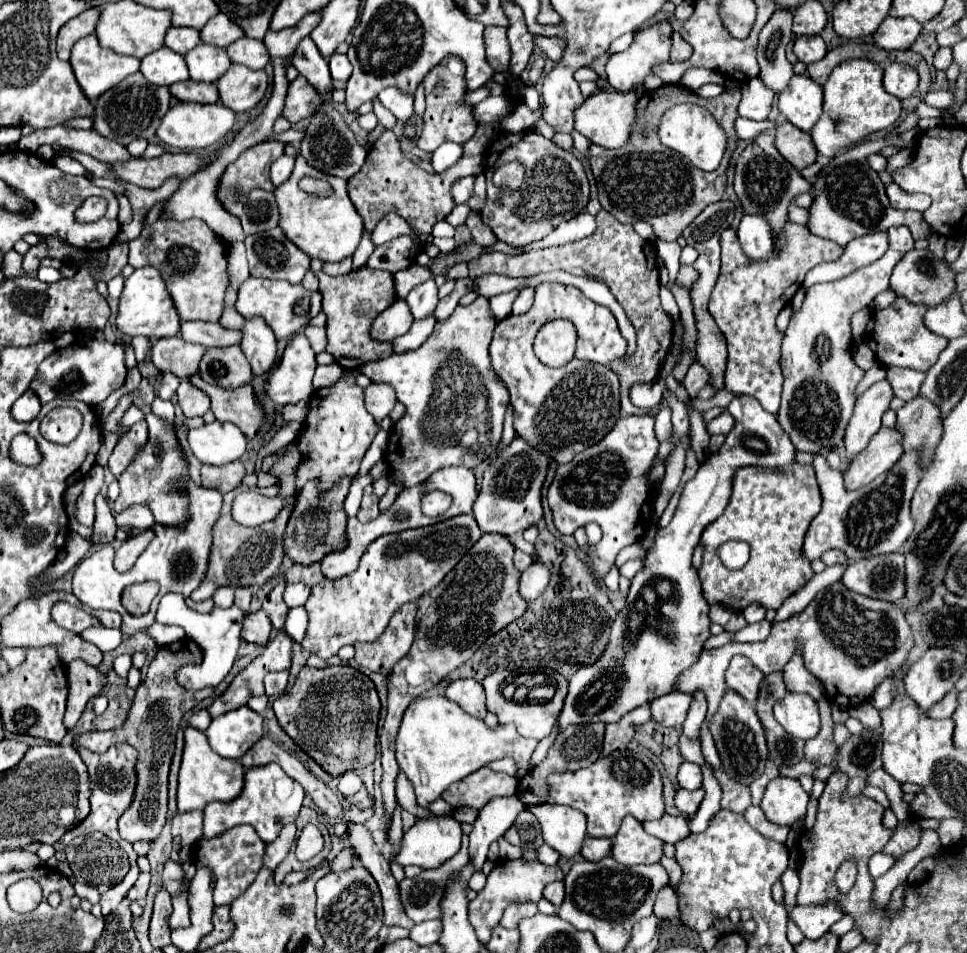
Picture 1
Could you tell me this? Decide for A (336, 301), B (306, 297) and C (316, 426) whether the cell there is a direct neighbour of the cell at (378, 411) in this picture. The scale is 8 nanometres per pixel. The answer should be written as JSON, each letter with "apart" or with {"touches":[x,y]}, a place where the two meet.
{"A":"apart","B":"apart","C":{"touches":[367,409]}}

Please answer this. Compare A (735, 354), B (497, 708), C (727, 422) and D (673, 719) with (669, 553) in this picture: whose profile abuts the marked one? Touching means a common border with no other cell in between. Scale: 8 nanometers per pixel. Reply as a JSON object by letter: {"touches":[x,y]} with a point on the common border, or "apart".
{"A":{"touches":[759,403]},"B":{"touches":[564,698]},"C":{"touches":[734,423]},"D":{"touches":[662,695]}}

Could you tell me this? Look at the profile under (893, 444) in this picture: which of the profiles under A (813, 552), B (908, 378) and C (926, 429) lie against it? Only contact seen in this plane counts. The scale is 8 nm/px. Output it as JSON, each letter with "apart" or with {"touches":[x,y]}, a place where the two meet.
{"A":{"touches":[871,480]},"B":"apart","C":{"touches":[900,438]}}

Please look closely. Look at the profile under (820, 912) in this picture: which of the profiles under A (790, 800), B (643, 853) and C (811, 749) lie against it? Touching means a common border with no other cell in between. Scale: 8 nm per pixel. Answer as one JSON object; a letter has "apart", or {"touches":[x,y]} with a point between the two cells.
{"A":"apart","B":"apart","C":"apart"}

